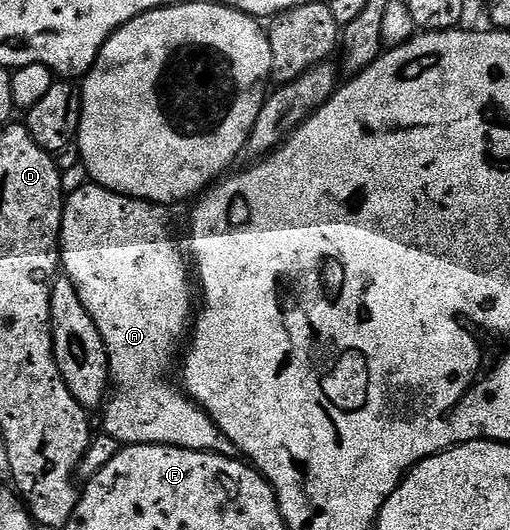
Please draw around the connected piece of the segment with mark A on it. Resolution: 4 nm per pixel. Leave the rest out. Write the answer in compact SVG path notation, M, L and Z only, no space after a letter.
M94 183L86 184L66 194L63 224L59 227L59 252L62 272L73 283L73 287L77 287L77 296L81 298L85 311L89 311L89 319L93 319L93 323L97 323L97 331L101 331L101 339L107 348L107 362L111 364L111 379L114 388L119 388L116 393L114 390L102 410L102 432L117 439L123 447L172 445L235 457L235 445L224 433L219 432L211 416L196 401L192 401L176 382L175 385L171 382L171 364L174 361L176 364L193 321L193 281L187 278L189 261L184 250L175 246L175 237L166 219L150 201L126 197Z

